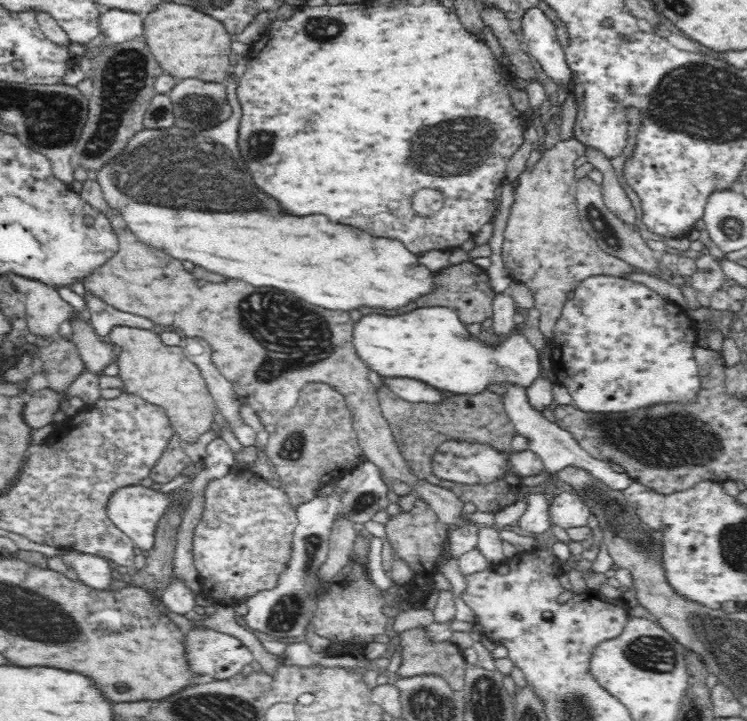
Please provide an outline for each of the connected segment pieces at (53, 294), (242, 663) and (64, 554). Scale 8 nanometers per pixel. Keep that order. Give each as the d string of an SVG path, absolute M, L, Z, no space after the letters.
M8 274L8 278L26 296L26 326L34 336L50 336L63 322L80 318L81 314L60 297L56 288L16 274Z
M207 628L185 630L185 642L188 663L192 671L206 681L226 680L241 674L242 670L253 660L252 653L236 637Z
M62 549L60 558L68 568L74 568L78 581L94 590L107 590L112 584L112 570L104 559L92 554L80 553L73 549Z

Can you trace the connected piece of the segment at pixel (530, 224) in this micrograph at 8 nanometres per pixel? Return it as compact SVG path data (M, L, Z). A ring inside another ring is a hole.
M576 138L559 140L542 152L532 170L524 170L517 178L514 204L504 230L502 258L505 270L516 282L522 282L533 293L535 308L540 312L540 331L550 340L556 321L567 301L568 292L592 275L626 276L636 268L620 258L604 252L591 236L580 226L570 222L578 218L576 196L577 182L574 178L574 161L584 155L584 145ZM554 252L562 252L560 256ZM552 254L556 258L552 258Z

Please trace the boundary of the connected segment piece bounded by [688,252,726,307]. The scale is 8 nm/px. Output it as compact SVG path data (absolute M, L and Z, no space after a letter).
M710 252L696 257L695 263L696 273L689 276L688 280L692 282L691 287L696 291L700 307L710 307L712 293L724 286L726 276Z

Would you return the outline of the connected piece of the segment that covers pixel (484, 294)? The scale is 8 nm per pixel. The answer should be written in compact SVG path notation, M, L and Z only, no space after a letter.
M470 259L460 264L452 264L449 267L442 268L438 273L438 289L428 294L428 298L422 300L422 306L442 306L456 310L456 314L460 316L460 320L464 324L472 325L473 323L482 323L493 315L492 298L494 291L489 285L489 277L487 271L476 266Z

